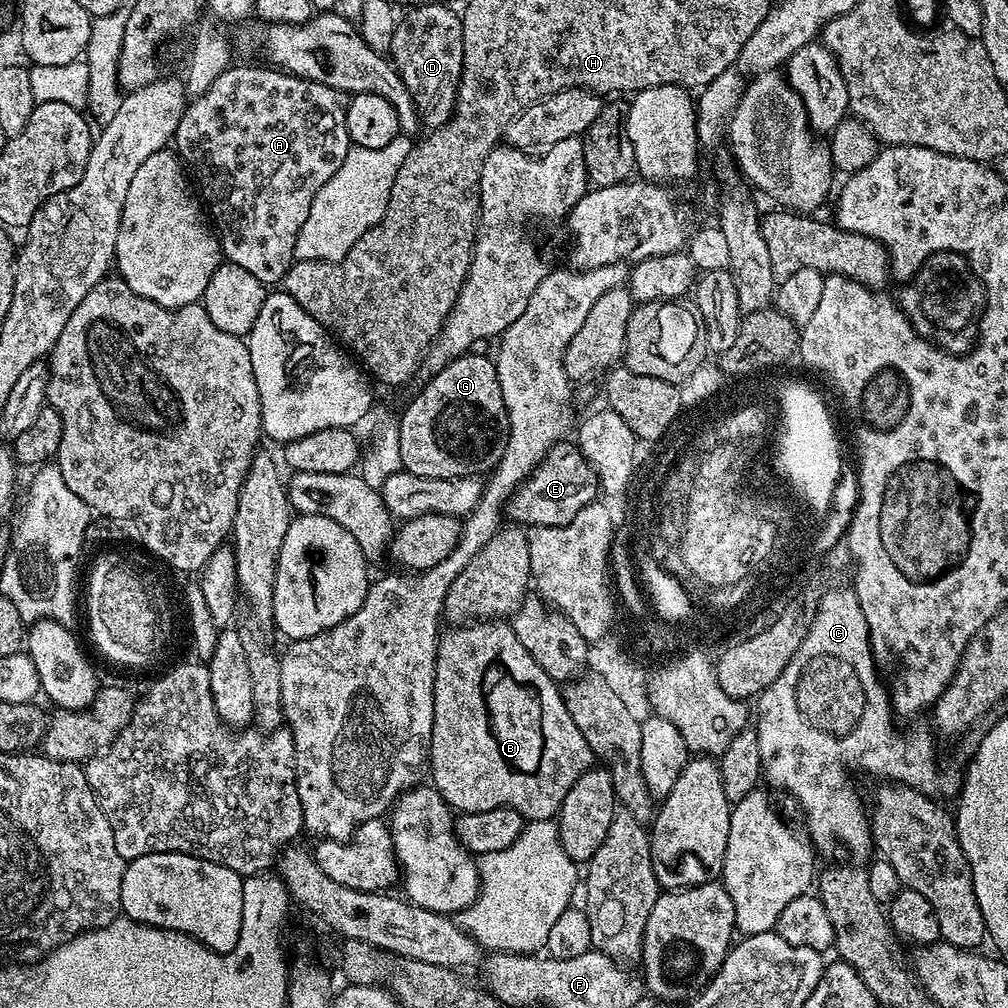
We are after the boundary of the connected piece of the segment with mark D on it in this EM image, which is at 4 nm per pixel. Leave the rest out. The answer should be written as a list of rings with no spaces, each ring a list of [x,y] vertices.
[[[420,4],[403,13],[398,30],[394,32],[394,42],[390,59],[396,66],[396,73],[402,78],[406,90],[410,90],[410,98],[414,98],[414,106],[418,110],[418,118],[425,129],[441,128],[447,124],[456,110],[456,95],[460,89],[464,51],[462,50],[461,13],[444,4]]]

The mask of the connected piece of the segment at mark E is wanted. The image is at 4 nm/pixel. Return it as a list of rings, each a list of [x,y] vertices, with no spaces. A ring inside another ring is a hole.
[[[561,442],[541,458],[538,467],[512,493],[506,505],[506,516],[520,526],[566,526],[566,522],[570,522],[582,506],[597,499],[596,492],[600,491],[600,479],[590,462],[580,453],[579,447],[572,442]]]

